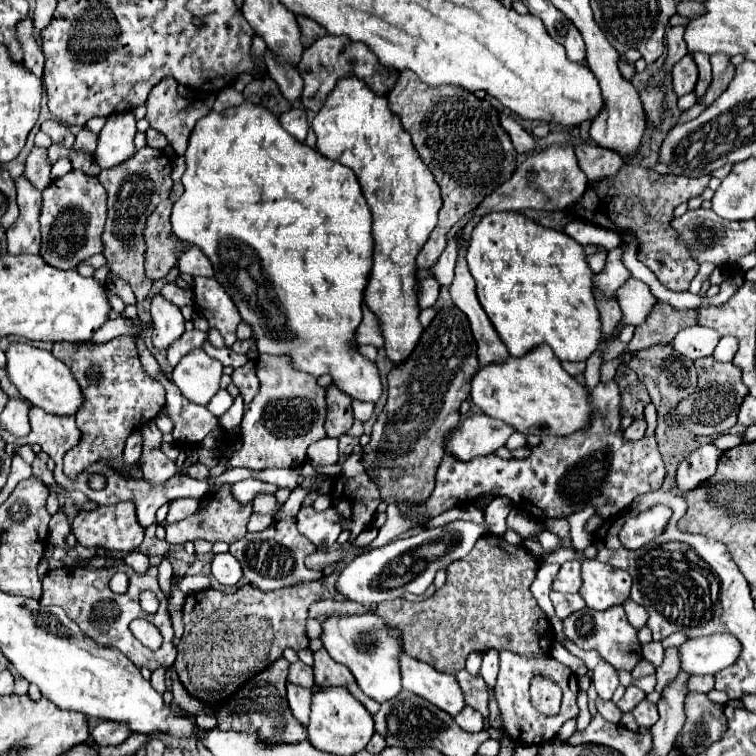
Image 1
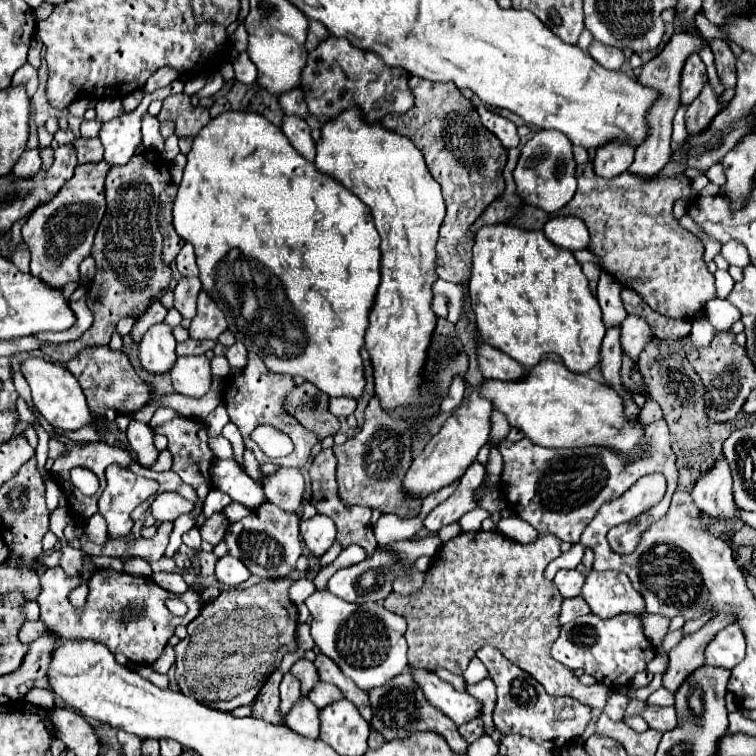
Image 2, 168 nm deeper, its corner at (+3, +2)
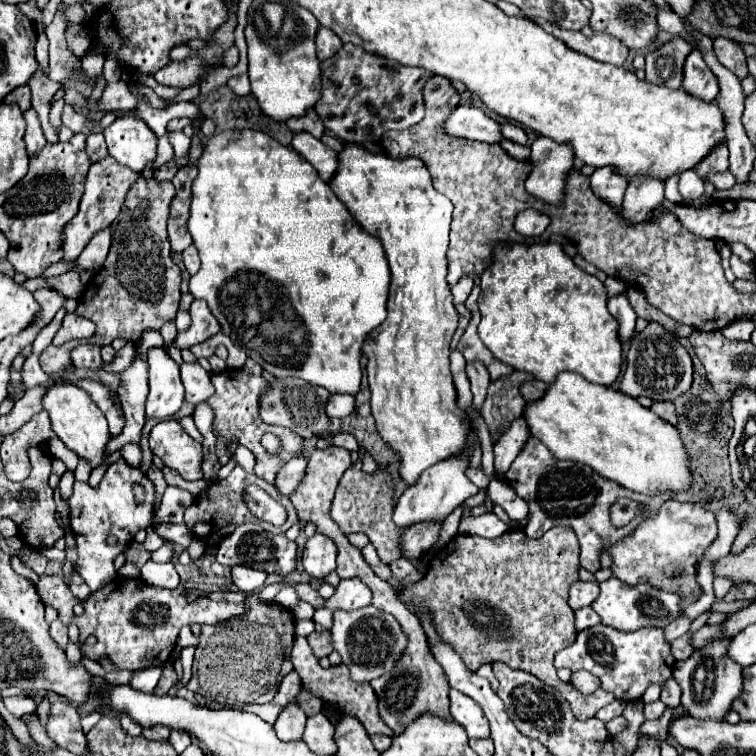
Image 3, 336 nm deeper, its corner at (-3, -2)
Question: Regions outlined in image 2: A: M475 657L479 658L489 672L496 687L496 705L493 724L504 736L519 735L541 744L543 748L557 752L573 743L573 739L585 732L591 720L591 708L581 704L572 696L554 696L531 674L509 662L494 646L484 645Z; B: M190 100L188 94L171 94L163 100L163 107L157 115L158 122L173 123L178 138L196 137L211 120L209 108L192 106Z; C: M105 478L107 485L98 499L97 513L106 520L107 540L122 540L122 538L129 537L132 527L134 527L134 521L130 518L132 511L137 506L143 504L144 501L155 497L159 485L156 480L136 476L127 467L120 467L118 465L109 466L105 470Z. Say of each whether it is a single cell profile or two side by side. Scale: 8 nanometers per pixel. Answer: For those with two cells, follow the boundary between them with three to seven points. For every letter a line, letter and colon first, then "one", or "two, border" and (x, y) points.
A: one
B: one
C: one

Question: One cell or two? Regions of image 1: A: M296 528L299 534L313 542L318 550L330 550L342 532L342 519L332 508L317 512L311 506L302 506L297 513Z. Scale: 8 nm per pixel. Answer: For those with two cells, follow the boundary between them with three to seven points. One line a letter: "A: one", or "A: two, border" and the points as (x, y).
A: one

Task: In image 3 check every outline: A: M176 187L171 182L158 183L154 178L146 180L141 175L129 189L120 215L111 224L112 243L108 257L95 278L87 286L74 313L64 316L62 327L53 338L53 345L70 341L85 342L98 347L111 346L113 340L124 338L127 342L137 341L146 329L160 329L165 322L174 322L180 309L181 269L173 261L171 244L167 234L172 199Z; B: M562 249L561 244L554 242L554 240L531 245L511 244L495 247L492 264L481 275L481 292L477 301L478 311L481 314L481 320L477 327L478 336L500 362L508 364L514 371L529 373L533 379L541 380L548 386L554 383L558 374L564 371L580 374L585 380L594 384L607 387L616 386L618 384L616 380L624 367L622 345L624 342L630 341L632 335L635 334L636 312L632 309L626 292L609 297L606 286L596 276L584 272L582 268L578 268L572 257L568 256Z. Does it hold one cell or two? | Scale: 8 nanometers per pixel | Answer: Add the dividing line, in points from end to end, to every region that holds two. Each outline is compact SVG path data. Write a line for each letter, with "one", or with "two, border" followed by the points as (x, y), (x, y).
A: two, border (73, 313), (87, 318), (95, 326), (93, 334), (84, 341)
B: two, border (609, 297), (606, 300), (606, 307), (616, 321), (618, 336), (623, 342)

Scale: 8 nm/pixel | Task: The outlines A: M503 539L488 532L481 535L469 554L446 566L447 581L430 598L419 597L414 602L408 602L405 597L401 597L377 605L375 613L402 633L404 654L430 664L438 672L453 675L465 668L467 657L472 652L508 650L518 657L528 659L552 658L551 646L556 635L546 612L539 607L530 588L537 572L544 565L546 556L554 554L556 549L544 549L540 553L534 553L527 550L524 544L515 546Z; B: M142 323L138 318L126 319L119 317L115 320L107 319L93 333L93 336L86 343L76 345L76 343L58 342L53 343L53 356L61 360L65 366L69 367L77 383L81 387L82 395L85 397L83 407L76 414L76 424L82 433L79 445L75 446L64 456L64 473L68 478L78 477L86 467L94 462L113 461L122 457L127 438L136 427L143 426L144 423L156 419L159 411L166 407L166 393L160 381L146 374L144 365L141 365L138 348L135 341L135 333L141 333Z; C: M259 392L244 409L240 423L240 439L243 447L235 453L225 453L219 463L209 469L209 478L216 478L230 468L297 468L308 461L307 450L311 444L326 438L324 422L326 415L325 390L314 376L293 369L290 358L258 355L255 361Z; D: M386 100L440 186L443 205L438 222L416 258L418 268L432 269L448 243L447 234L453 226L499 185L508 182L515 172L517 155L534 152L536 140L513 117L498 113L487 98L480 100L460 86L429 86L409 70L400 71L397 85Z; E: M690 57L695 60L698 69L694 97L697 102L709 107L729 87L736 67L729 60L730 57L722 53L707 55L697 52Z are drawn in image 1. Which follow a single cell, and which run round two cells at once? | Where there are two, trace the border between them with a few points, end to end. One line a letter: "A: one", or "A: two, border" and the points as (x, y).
A: one
B: two, border (133, 336), (123, 334), (102, 343), (87, 342)
C: one
D: two, border (499, 113), (498, 118), (501, 128), (518, 153)
E: two, border (710, 55), (711, 81), (699, 101)

